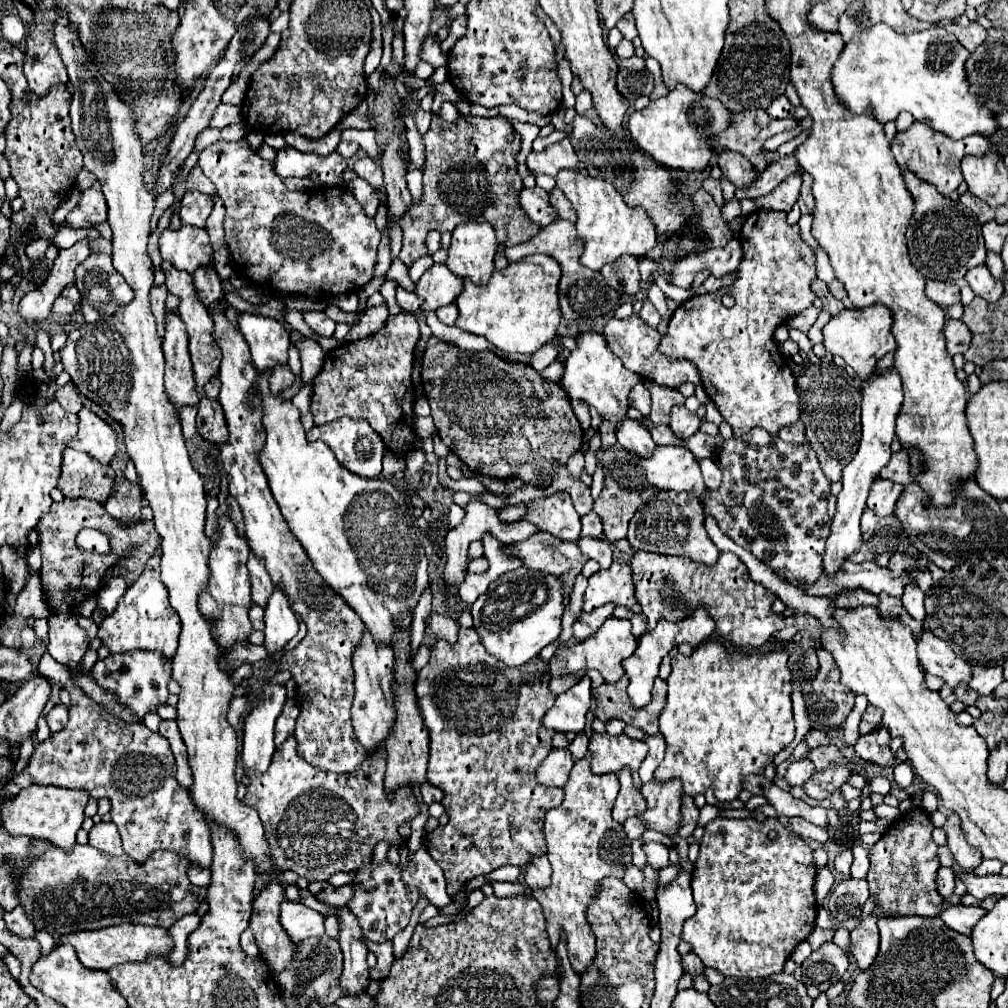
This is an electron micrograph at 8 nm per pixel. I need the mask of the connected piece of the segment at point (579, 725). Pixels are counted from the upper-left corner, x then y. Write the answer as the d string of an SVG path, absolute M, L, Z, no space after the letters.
M584 676L570 690L560 694L554 706L544 716L544 726L556 732L580 732L584 730L586 712L590 710L590 678Z

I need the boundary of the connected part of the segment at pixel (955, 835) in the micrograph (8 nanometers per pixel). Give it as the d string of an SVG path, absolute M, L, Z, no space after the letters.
M950 814L946 824L944 824L944 830L946 830L946 836L948 836L946 844L952 850L958 866L964 868L966 872L976 868L976 864L982 862L982 854L974 846L968 846L968 840L964 838L964 830L960 830L960 818Z

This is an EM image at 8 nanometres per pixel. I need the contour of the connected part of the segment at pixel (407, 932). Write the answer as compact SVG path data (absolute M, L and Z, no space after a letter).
M420 898L420 902L416 902L416 910L412 910L412 918L410 918L408 926L406 926L394 940L392 940L392 942L394 942L394 956L396 956L396 958L402 956L402 952L406 950L406 946L408 946L412 934L414 934L414 928L418 926L420 914L422 914L422 910L424 910L426 906L428 906L428 902L424 902L424 898Z

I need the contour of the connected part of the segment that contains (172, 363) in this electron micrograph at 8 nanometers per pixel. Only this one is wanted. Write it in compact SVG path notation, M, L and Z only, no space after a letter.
M176 310L166 312L166 334L162 350L166 356L166 392L172 404L176 408L184 404L198 404L200 396L194 390L188 332Z

